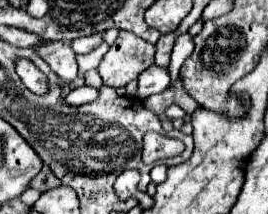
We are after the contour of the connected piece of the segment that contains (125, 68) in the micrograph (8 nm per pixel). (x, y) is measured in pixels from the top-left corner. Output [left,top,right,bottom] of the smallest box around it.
[97,31,153,89]

